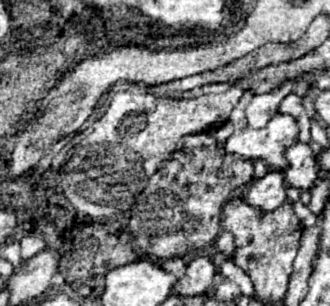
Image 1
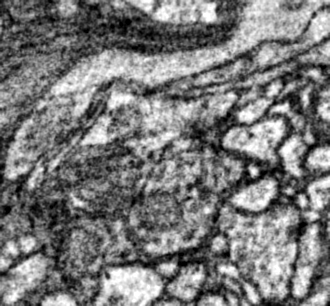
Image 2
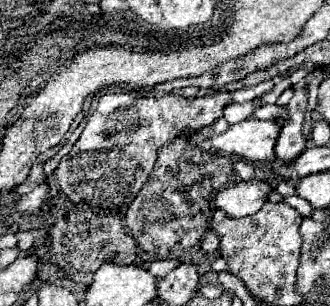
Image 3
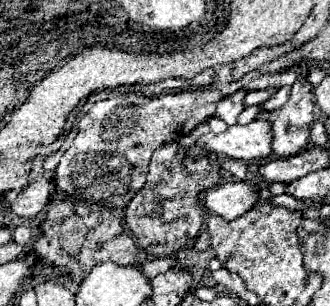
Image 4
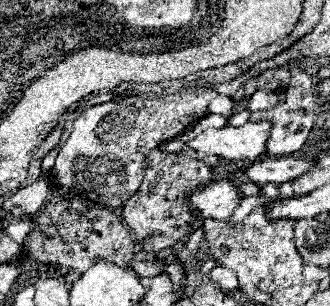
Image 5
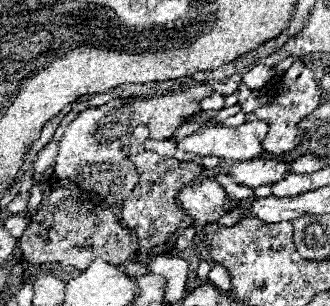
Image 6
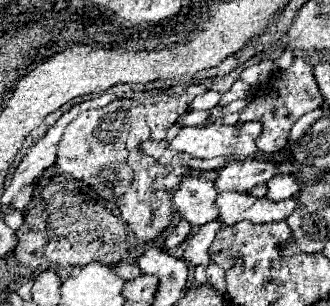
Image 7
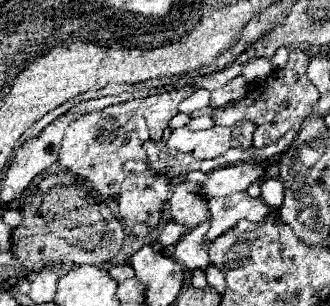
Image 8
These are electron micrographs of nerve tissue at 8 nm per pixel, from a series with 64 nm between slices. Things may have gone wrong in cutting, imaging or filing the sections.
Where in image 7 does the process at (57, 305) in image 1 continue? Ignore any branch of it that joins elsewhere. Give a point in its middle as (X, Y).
(46, 290)

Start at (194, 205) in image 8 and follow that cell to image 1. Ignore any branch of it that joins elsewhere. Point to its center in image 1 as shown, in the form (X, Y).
(269, 194)

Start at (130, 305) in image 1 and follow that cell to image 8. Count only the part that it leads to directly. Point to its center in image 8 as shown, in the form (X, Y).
(85, 296)

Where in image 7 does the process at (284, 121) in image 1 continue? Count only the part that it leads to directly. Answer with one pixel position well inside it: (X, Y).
(240, 141)

